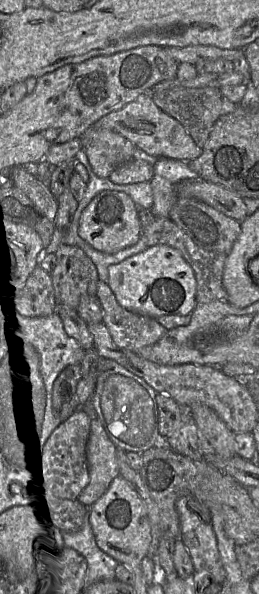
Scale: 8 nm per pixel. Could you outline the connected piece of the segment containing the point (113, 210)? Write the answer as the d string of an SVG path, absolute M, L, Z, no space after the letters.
M104 190L84 208L79 220L79 235L96 250L116 253L138 242L141 237L140 209L133 199L122 191Z

